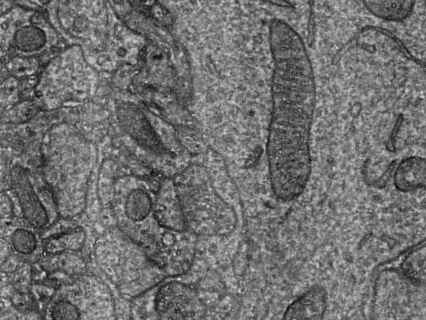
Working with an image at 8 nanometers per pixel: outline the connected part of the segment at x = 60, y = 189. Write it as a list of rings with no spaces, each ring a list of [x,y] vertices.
[[[60,123],[44,136],[41,152],[43,175],[50,185],[60,217],[75,218],[86,207],[88,181],[97,162],[97,143],[87,140],[73,125]]]

